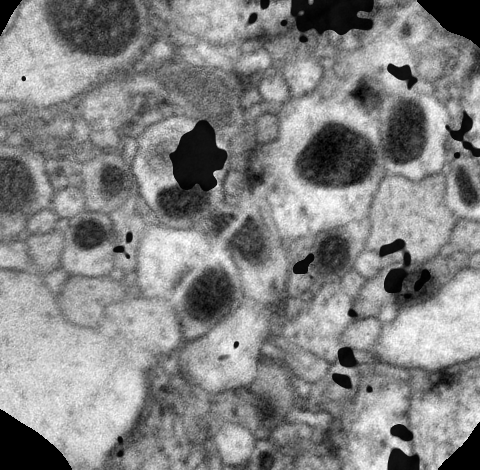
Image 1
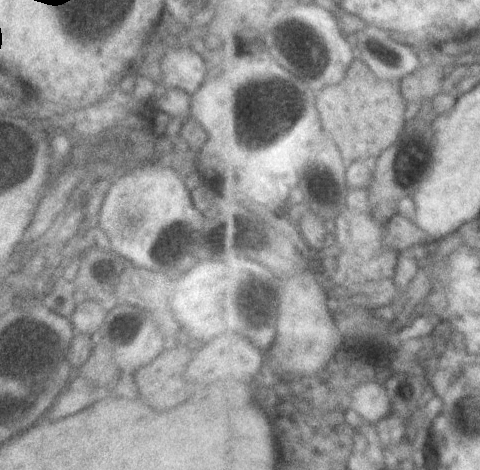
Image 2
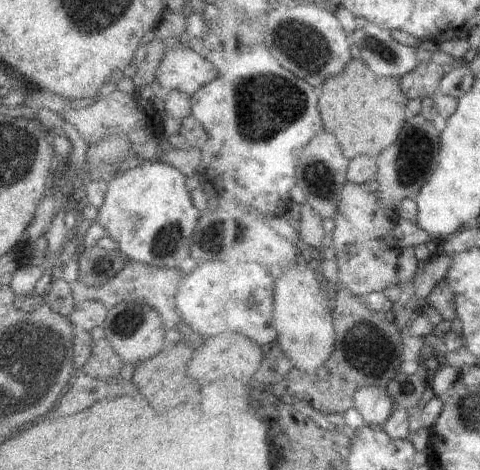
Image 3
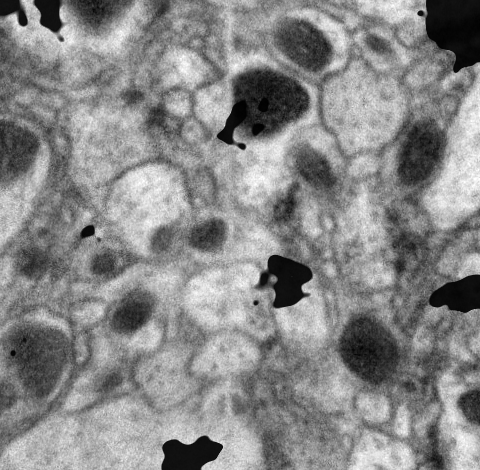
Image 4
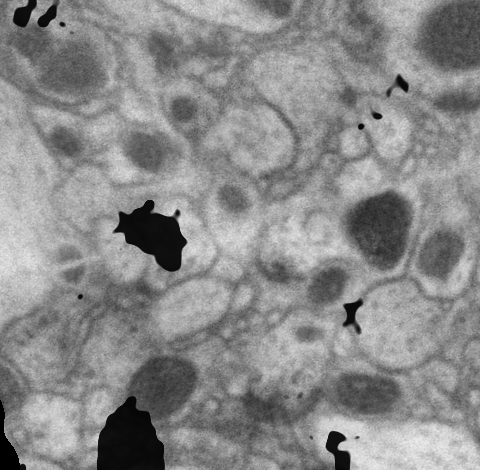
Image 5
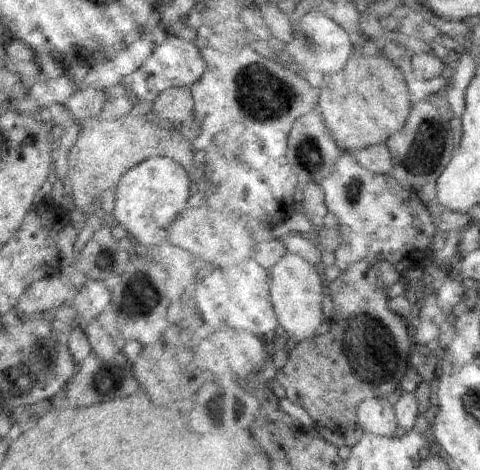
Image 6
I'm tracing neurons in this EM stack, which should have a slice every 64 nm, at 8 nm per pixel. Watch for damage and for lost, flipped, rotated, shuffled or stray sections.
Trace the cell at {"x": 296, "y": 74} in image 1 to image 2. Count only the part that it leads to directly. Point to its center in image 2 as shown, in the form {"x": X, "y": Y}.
{"x": 184, "y": 69}

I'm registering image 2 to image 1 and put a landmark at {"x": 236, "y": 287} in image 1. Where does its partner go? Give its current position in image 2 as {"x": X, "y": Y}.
{"x": 270, "y": 278}

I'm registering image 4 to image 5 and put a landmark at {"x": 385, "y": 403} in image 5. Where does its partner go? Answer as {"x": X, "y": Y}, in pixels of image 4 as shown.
{"x": 438, "y": 134}

